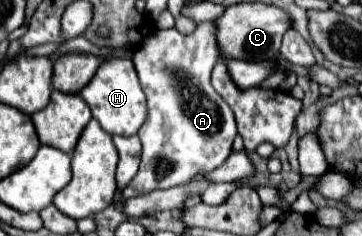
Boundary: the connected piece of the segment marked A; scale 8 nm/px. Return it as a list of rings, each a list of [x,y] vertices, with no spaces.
[[[198,23],[192,35],[182,35],[175,27],[152,31],[142,45],[132,53],[132,63],[138,71],[140,85],[148,99],[148,119],[138,131],[142,141],[142,163],[134,181],[122,189],[122,197],[130,199],[136,195],[150,193],[154,189],[170,189],[190,181],[198,173],[208,173],[222,165],[232,153],[232,141],[236,137],[236,121],[228,103],[210,85],[210,73],[218,61],[216,23]]]

